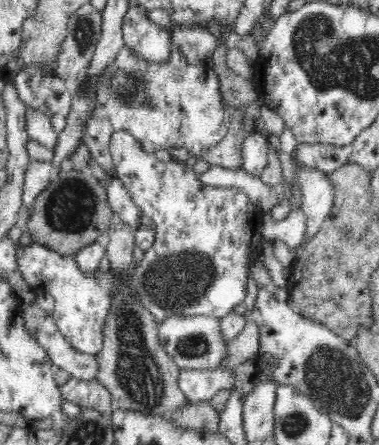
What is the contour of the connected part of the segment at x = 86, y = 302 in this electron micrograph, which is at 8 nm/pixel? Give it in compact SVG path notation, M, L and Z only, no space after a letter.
M117 132L110 137L109 151L116 172L119 173L118 178L131 194L137 210L147 215L155 225L155 239L151 247L144 250L143 259L131 259L128 266L117 268L110 265L110 261L105 257L99 261L99 265L95 265L95 269L85 270L75 257L61 256L41 244L32 243L27 248L18 249L22 276L29 275L31 271L39 271L35 275L43 281L45 291L53 295L54 310L51 316L65 342L83 355L92 356L99 355L105 347L106 327L113 316L114 297L117 295L128 295L128 299L135 300L143 311L151 314L157 326L171 316L222 318L231 313L235 306L245 299L248 270L244 266L249 264L249 246L261 237L259 225L262 212L256 210L256 205L250 201L244 190L234 186L201 186L199 181L195 180L193 167L187 168L172 159L166 163L157 160L155 154L143 151L141 144L127 132Z

